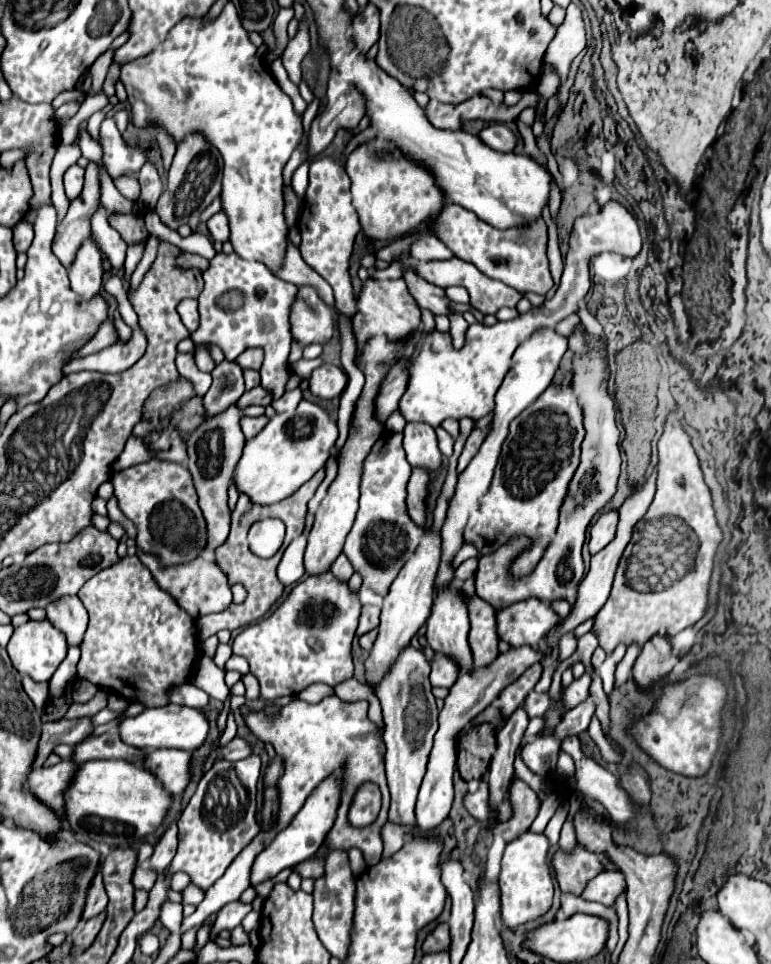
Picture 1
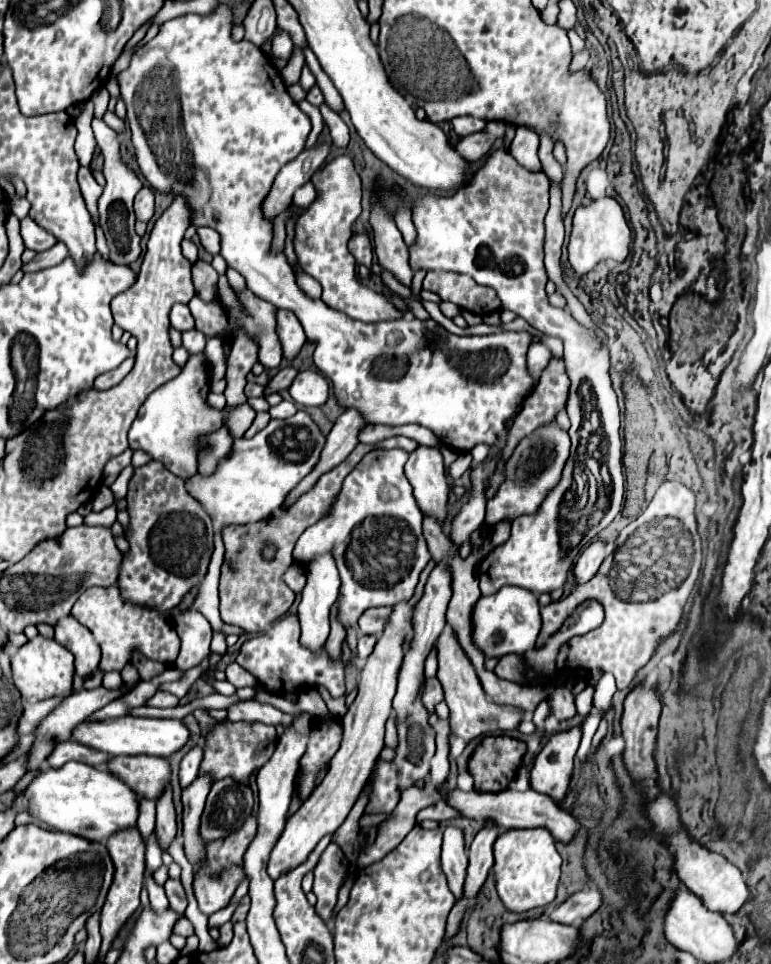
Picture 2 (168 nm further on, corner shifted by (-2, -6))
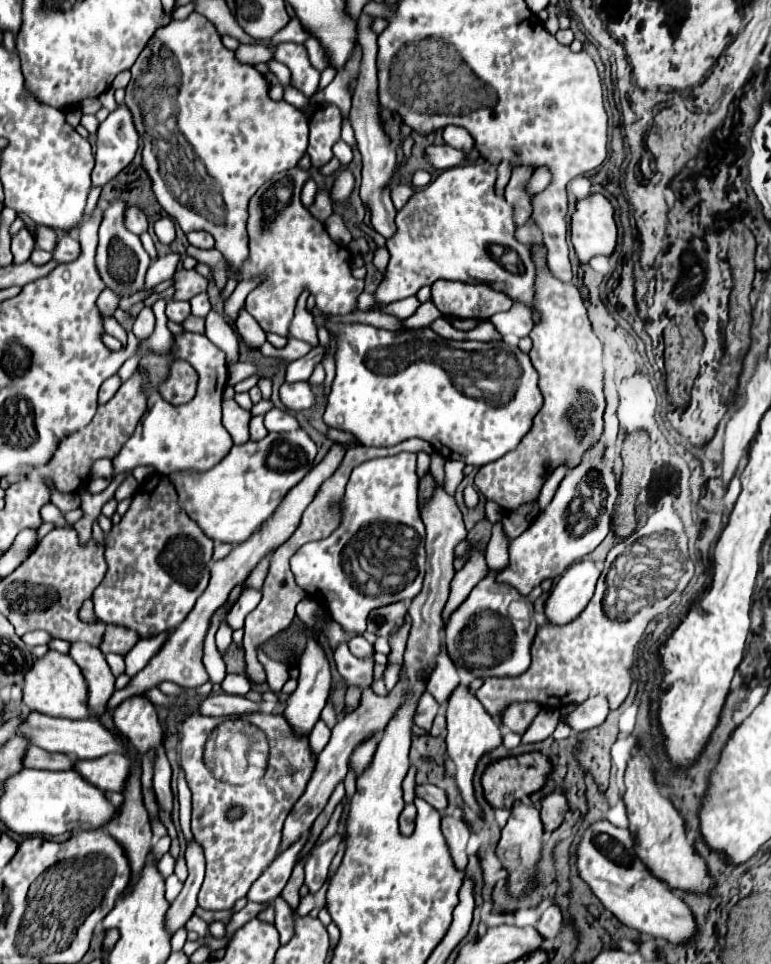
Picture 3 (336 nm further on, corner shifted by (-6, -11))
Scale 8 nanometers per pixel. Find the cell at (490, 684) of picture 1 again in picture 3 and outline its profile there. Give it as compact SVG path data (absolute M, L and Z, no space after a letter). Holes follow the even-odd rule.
M408 804L400 814L400 832L404 836L410 836L414 832L414 820L416 820L416 808L414 804Z

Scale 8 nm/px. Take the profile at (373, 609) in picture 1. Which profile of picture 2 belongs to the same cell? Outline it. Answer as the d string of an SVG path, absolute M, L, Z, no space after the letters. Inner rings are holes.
M374 607L366 609L358 621L362 635L378 635L382 633L382 625L386 623L386 617L390 615L390 607Z

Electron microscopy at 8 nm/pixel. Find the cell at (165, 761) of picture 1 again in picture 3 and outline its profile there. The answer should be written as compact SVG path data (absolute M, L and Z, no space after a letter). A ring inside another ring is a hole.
M118 752L104 754L94 760L74 760L74 770L100 790L120 792L130 772L130 758Z

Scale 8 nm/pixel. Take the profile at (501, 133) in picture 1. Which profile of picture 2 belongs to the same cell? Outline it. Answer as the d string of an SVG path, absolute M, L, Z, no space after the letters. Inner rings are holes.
M478 131L478 133L474 133L474 135L464 137L464 139L458 141L456 145L458 145L458 151L460 151L468 161L480 161L480 159L484 159L484 157L490 153L490 149L492 149L492 145L494 145L494 139L492 139L486 131Z

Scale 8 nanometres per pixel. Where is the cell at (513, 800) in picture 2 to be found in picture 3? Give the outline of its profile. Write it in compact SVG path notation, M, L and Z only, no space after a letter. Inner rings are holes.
M422 784L422 786L418 786L416 798L426 800L430 806L434 806L434 808L440 810L440 812L446 810L446 806L448 806L446 792L444 792L442 788L438 788L438 786L432 786L432 784Z

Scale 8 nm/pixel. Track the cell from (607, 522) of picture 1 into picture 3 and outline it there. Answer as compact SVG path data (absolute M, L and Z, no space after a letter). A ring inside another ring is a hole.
M580 560L572 564L556 582L552 588L544 614L550 624L554 626L564 626L580 616L580 612L588 606L596 580L600 576L600 570L596 568L594 562Z

